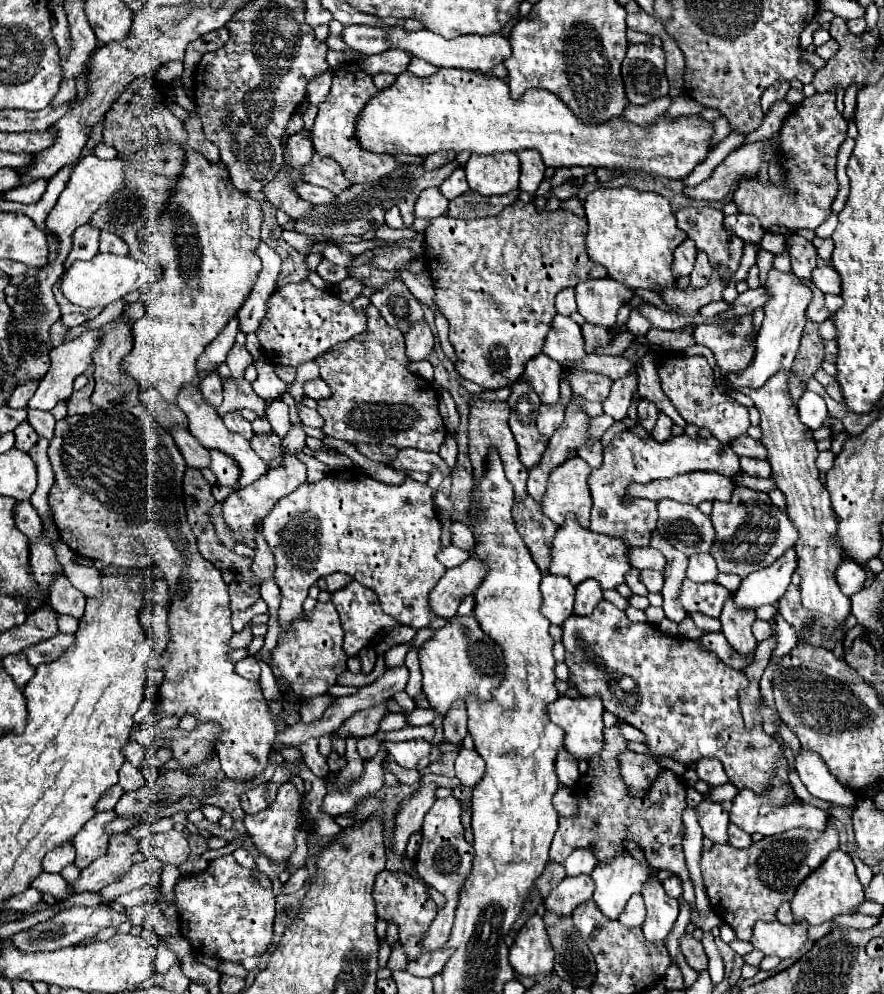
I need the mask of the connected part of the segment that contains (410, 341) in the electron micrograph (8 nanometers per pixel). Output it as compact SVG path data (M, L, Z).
M427 321L413 323L405 331L405 343L407 343L407 357L411 361L423 361L433 351L433 333L427 325Z

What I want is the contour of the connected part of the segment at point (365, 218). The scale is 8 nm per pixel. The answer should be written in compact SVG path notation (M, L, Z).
M457 161L445 163L443 167L439 167L435 171L425 171L425 167L417 165L417 163L399 165L391 175L385 175L377 183L353 185L347 191L335 195L335 203L311 207L311 213L307 213L303 219L297 219L293 229L299 233L305 233L305 235L311 235L315 243L333 243L345 235L363 235L367 231L375 231L381 225L385 211L393 205L397 205L401 209L405 227L411 227L411 223L413 223L411 209L413 209L413 203L419 197L419 193L427 187L439 187L457 167L459 167Z

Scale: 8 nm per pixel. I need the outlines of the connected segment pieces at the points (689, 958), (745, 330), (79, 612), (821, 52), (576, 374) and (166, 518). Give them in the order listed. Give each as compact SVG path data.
M685 935L685 937L681 939L681 951L683 951L685 961L689 963L691 969L695 969L697 973L707 969L707 955L705 955L705 951L703 951L703 945L701 945L701 941L697 941L693 935Z
M743 315L723 325L699 325L695 327L695 341L709 347L715 353L721 377L729 373L743 373L755 357L755 335L753 315Z
M55 575L55 583L51 585L49 605L59 615L71 615L75 619L83 617L85 595L77 591L65 575Z
M829 39L827 43L823 43L823 45L819 45L817 49L815 49L815 53L821 57L821 59L825 59L825 61L829 61L835 53L837 53L837 47L839 47L839 43L835 41L835 39Z
M581 369L563 371L561 379L571 385L573 395L583 395L583 399L587 399L587 401L599 401L599 403L603 403L607 399L611 383L613 383L613 379L609 379L607 375L589 373L589 371L581 371Z
M93 411L93 413L87 413L87 415L73 415L73 417L67 417L63 421L57 421L57 427L55 427L55 437L49 445L49 459L51 459L51 465L53 465L53 471L55 471L55 485L51 489L51 495L49 495L49 505L55 513L55 523L57 523L57 529L59 529L59 535L63 539L63 543L75 551L79 557L87 557L87 559L93 559L93 561L101 561L109 567L123 567L123 569L133 569L133 567L157 567L165 573L165 581L169 585L169 593L171 593L171 605L169 605L169 629L171 629L171 641L165 649L165 653L161 657L155 659L155 667L163 669L165 671L165 679L163 679L163 685L161 685L161 691L159 691L159 703L161 703L161 717L169 717L169 715L177 715L177 717L183 717L183 715L195 715L199 723L203 721L215 721L219 727L221 727L221 737L217 741L217 757L221 761L221 769L223 773L233 779L233 781L245 781L245 779L257 779L265 767L267 767L267 761L269 761L269 751L271 751L271 739L275 741L275 735L277 735L277 725L275 725L275 719L267 707L267 701L261 693L261 687L259 683L255 681L249 681L249 679L243 679L239 677L235 671L233 671L233 663L227 659L227 653L229 653L229 639L233 635L233 629L231 629L231 609L229 609L229 593L227 593L227 585L223 583L221 579L221 571L215 569L207 559L203 559L199 553L197 553L197 543L195 543L195 535L187 523L187 517L185 517L185 505L183 505L183 489L181 489L181 483L183 483L183 475L185 475L185 459L183 455L179 453L177 445L173 443L173 437L151 417L151 415L145 415L143 421L131 413L119 413L115 411Z

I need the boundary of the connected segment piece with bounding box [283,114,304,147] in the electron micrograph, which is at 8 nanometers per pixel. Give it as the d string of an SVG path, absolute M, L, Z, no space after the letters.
M294 114L291 118L288 126L285 127L285 137L283 137L283 147L285 147L285 143L287 143L287 137L289 135L293 135L304 128L304 121L302 120L302 115Z

